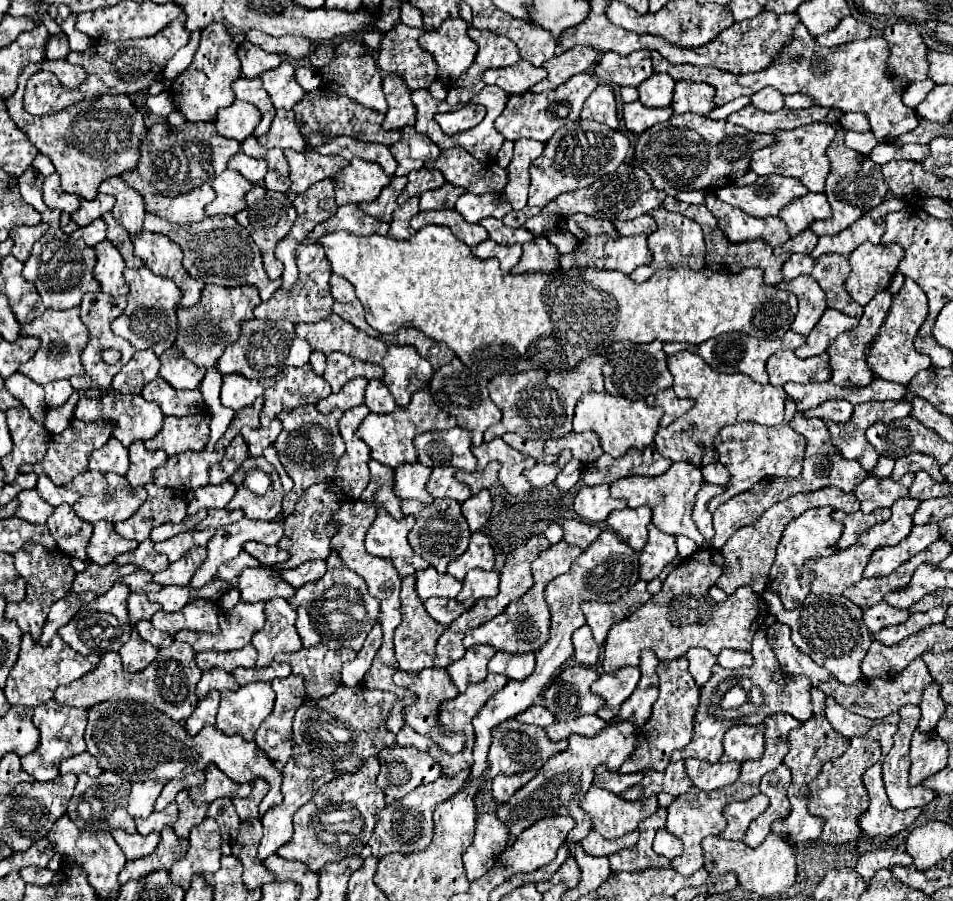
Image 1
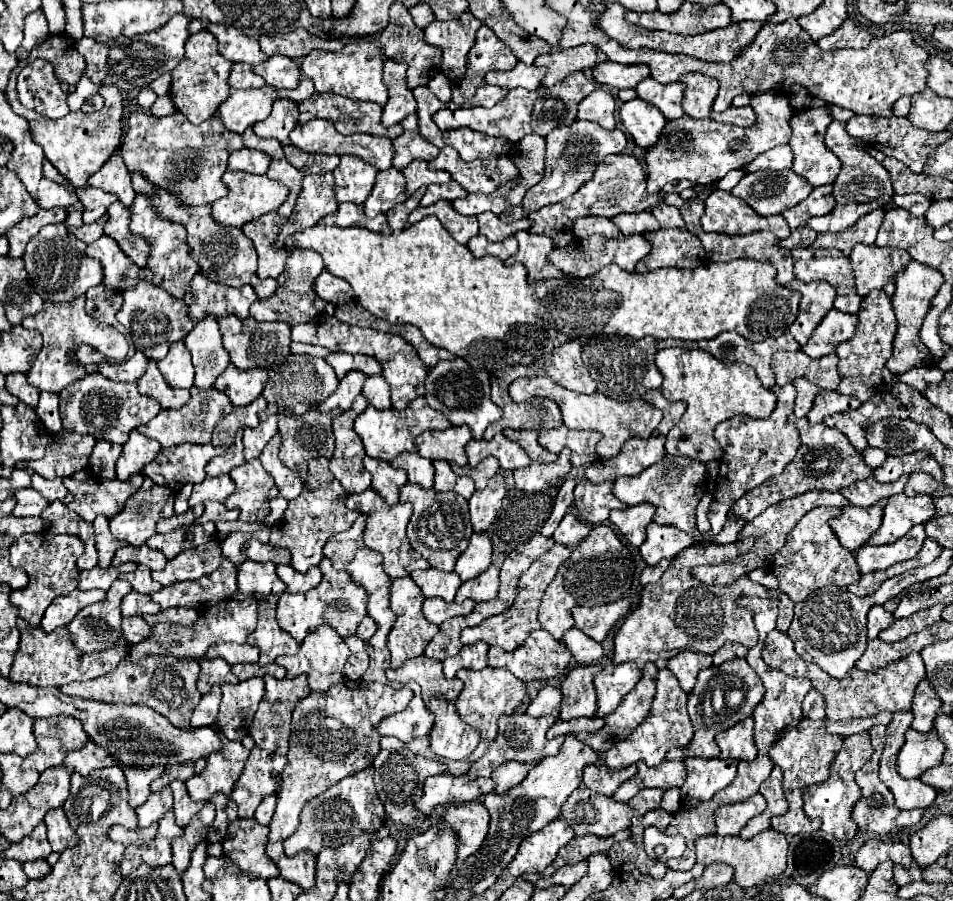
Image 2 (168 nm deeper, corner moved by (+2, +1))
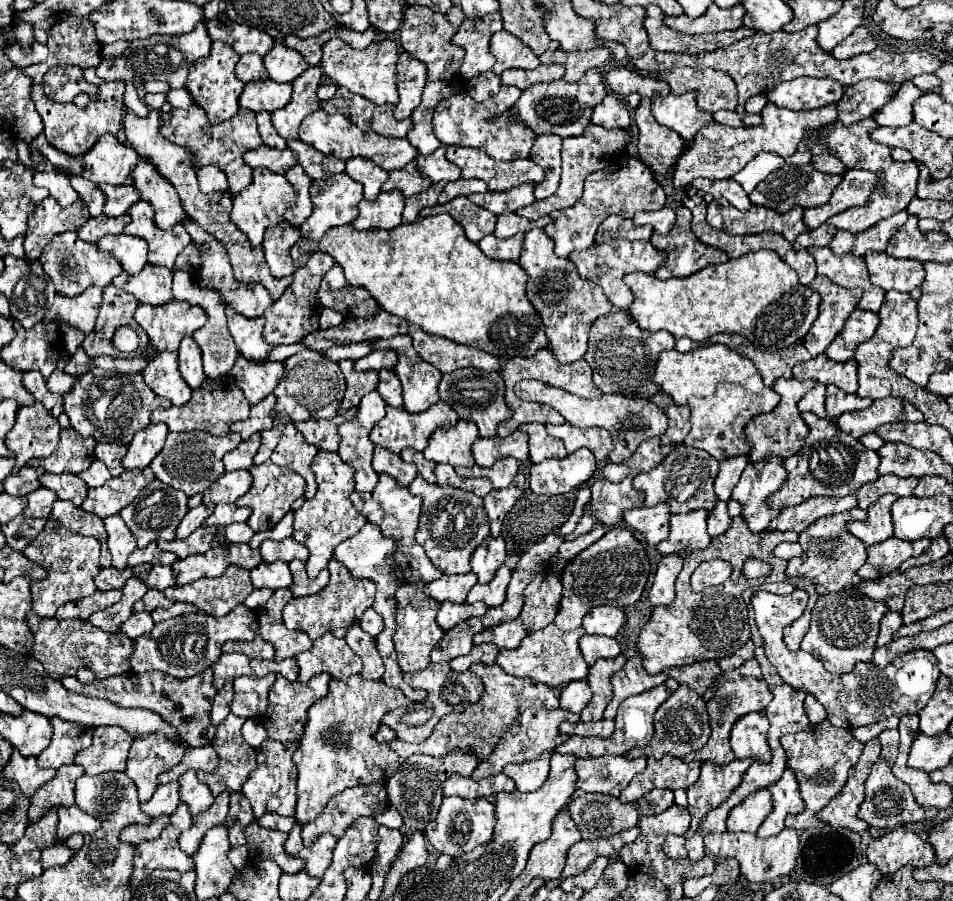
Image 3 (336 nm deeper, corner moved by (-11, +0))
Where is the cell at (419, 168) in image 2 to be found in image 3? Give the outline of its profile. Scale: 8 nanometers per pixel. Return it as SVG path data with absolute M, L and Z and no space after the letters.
M441 145L435 153L427 157L417 157L417 169L431 179L431 183L439 181L457 181L461 177L461 169L445 159L445 145Z

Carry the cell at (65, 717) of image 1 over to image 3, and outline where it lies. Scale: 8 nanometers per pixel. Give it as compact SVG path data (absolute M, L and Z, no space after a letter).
M59 717L51 719L53 737L49 747L37 757L39 767L59 769L61 765L73 763L75 755L93 743L93 729L79 723L69 723Z

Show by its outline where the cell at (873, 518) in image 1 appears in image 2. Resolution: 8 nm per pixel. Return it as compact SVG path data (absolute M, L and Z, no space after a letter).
M882 498L882 502L876 502L870 508L858 508L858 506L842 508L842 514L830 520L830 526L838 536L840 544L850 552L856 552L862 544L866 544L868 538L880 528L884 506L886 498Z

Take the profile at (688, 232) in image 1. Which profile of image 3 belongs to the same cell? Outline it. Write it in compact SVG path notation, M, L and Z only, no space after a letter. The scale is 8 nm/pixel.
M679 207L675 209L675 215L677 215L677 221L673 225L673 229L663 237L665 239L665 247L659 247L659 249L665 249L667 251L667 261L655 271L655 277L659 279L669 279L669 277L687 277L687 275L693 275L709 265L717 265L717 263L725 263L729 257L725 251L717 249L717 247L711 247L711 245L705 245L697 239L697 235L691 231L691 211L685 209L685 207Z

